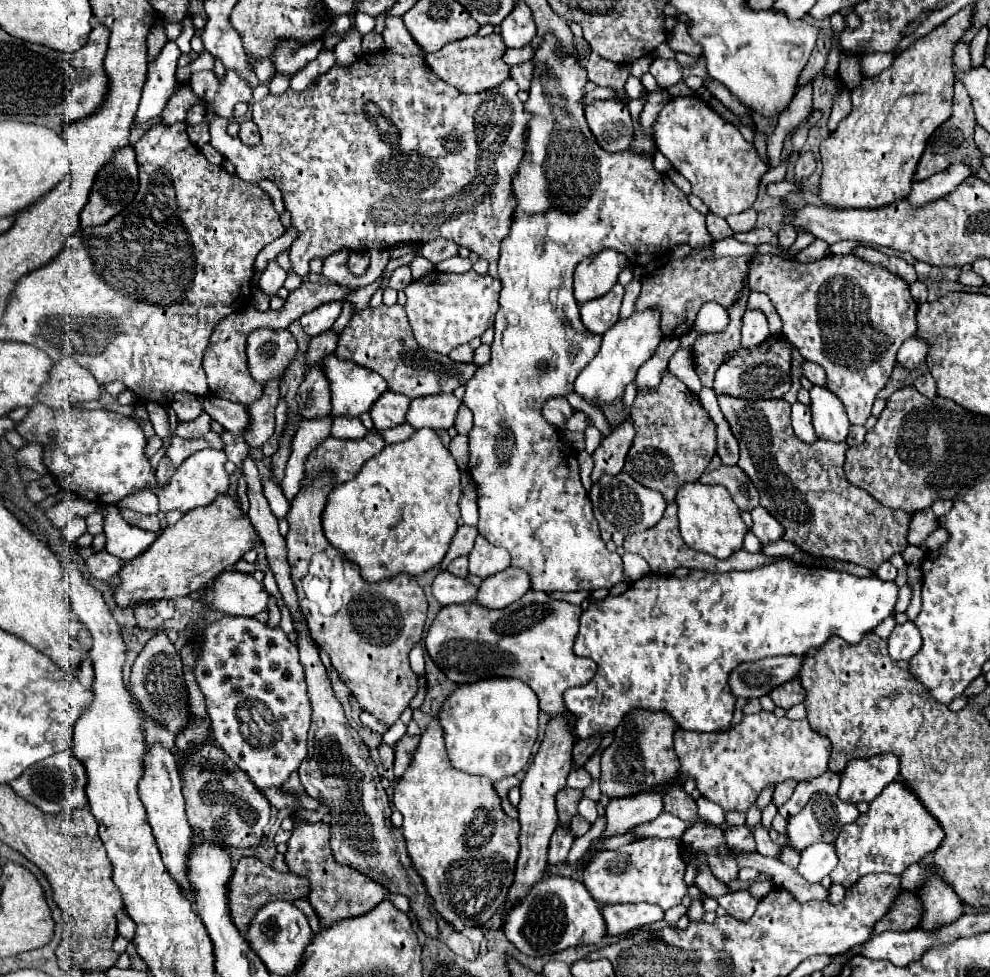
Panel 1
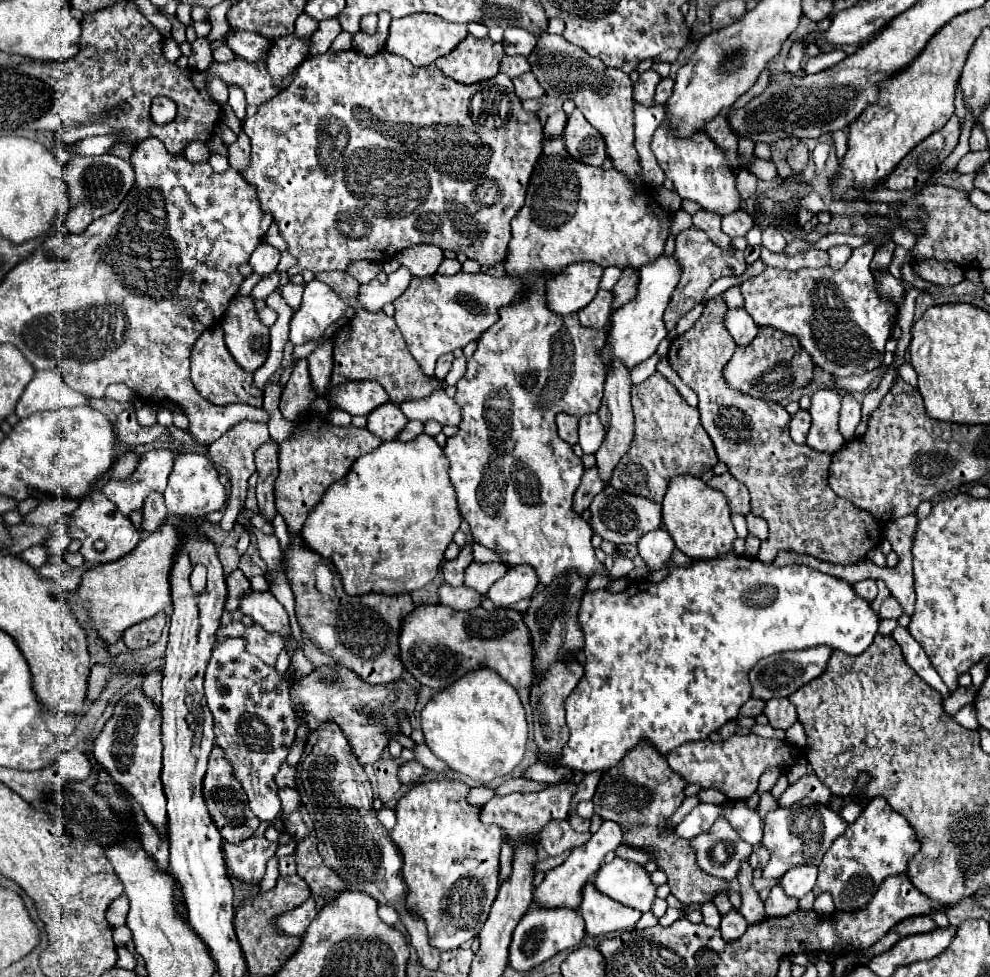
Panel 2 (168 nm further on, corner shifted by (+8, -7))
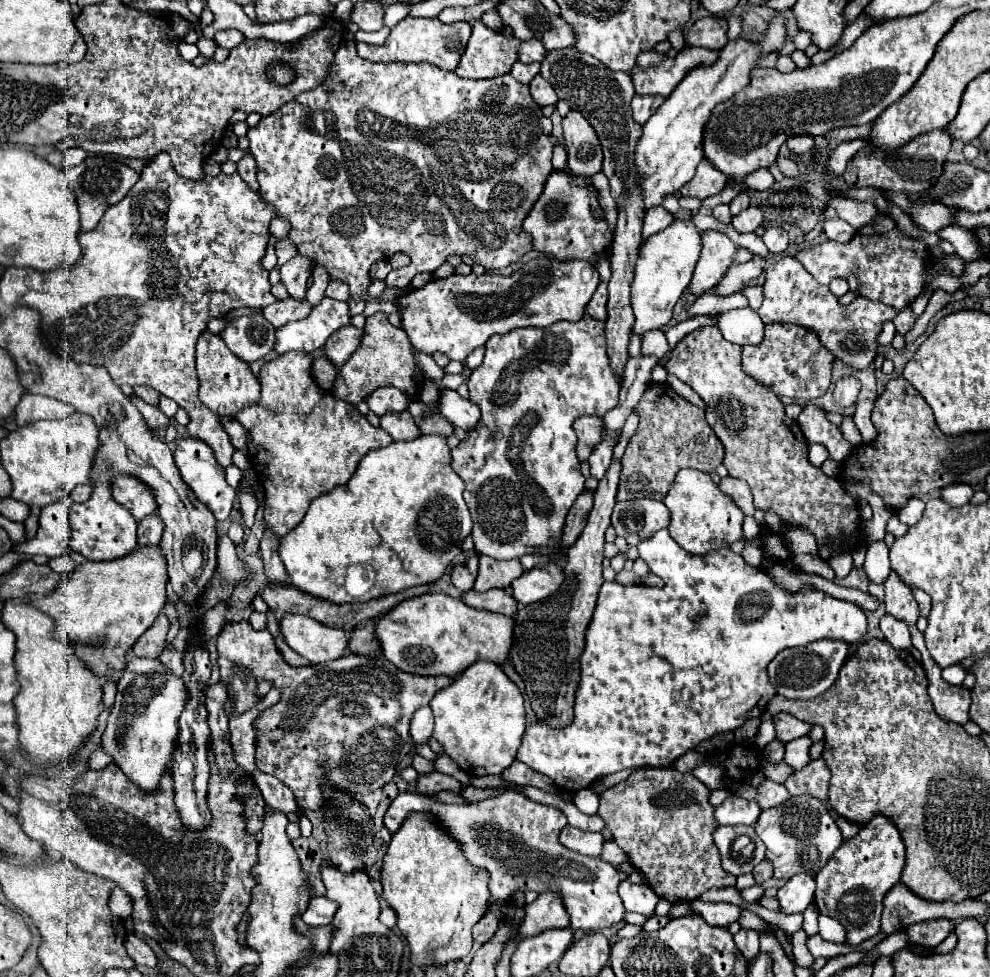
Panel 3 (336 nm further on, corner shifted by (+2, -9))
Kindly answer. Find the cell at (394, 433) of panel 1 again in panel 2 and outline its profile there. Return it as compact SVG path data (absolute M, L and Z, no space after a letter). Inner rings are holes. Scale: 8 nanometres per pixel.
M409 421L407 427L399 433L397 439L401 439L401 441L411 441L411 439L415 439L417 435L423 433L423 427L425 427L425 425L423 425L421 421Z

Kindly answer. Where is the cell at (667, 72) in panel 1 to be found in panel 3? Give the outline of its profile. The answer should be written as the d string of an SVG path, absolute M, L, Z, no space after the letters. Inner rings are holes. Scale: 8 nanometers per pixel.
M635 95L631 101L631 109L633 109L633 119L637 123L645 123L665 101L665 97L661 95Z

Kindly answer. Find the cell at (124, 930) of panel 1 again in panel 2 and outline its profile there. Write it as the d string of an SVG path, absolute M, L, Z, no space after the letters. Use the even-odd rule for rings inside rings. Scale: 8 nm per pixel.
M123 895L117 897L109 909L107 909L107 921L113 925L113 927L121 927L125 925L125 917L129 913L129 899L125 899Z

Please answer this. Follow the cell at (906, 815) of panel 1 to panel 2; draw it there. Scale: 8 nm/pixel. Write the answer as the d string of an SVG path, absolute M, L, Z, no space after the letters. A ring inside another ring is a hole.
M875 797L865 805L859 819L847 825L843 835L839 835L827 849L825 857L819 863L819 877L813 893L815 897L829 893L835 901L837 911L851 913L863 909L871 901L873 893L877 893L885 877L905 873L907 861L917 853L917 849L919 839L905 817L893 811L883 797Z

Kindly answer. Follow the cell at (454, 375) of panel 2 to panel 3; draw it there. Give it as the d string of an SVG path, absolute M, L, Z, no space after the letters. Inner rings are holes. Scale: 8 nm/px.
M447 373L445 377L443 377L443 381L437 381L435 385L441 389L441 387L447 387L447 389L457 389L459 385L463 385L467 381L467 375L465 373L461 373L461 375L451 375L451 373Z

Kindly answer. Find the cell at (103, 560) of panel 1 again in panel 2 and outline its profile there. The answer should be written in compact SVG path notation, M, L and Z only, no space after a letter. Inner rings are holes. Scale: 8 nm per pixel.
M65 561L59 563L59 565L45 563L37 571L39 571L39 575L43 579L51 579L57 585L61 585L61 589L65 593L73 593L79 587L79 583L81 583L81 575L87 571L87 565L83 565L83 567L69 567Z

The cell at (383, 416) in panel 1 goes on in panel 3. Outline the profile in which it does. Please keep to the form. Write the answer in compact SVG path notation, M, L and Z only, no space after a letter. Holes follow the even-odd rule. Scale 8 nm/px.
M409 411L385 413L381 417L381 429L387 431L395 441L409 441L419 437L419 429Z

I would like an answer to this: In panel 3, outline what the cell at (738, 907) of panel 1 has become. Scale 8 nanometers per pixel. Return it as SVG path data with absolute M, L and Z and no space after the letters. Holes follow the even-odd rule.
M741 929L735 937L735 945L737 949L751 961L757 957L759 953L759 933L753 929Z

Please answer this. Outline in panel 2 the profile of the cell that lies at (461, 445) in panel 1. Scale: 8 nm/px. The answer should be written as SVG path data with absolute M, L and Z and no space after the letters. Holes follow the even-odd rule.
M461 516L460 530L467 535L467 543L459 551L459 555L451 561L445 561L443 565L443 575L445 575L445 583L449 583L451 587L461 587L463 585L463 577L465 577L465 569L467 565L473 561L472 542L473 537L469 531L468 523Z

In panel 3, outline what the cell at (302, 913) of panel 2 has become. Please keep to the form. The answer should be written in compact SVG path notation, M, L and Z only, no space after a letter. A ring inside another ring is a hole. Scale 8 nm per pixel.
M313 897L307 911L303 913L303 921L309 927L319 927L319 925L329 925L333 915L337 911L337 905L327 899L327 897Z

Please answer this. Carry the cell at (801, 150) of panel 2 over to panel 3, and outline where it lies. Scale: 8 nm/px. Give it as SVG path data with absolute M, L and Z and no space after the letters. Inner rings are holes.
M799 135L799 137L795 137L795 139L789 139L787 145L789 145L789 149L791 149L791 153L793 153L795 157L801 157L801 155L805 155L807 151L811 151L815 143L813 143L813 137L809 137L809 135Z

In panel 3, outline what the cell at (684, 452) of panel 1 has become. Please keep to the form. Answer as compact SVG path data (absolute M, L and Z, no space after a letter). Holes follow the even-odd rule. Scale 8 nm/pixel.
M649 383L633 413L639 415L639 427L621 459L623 471L617 501L643 497L663 501L677 471L693 467L713 473L723 463L723 445L707 425L705 411L687 403L667 383Z

